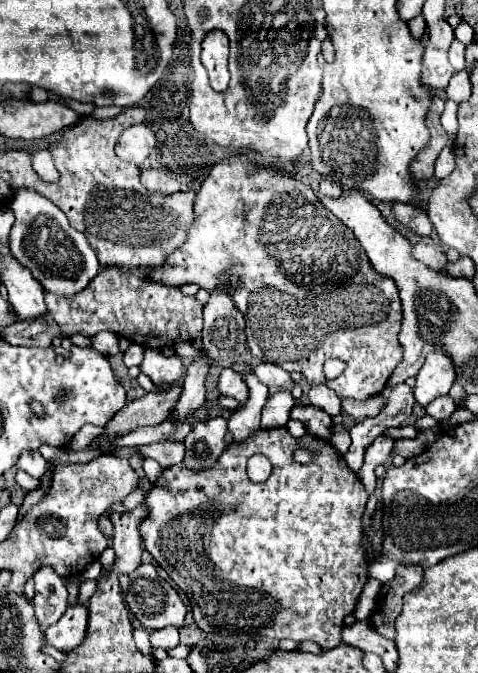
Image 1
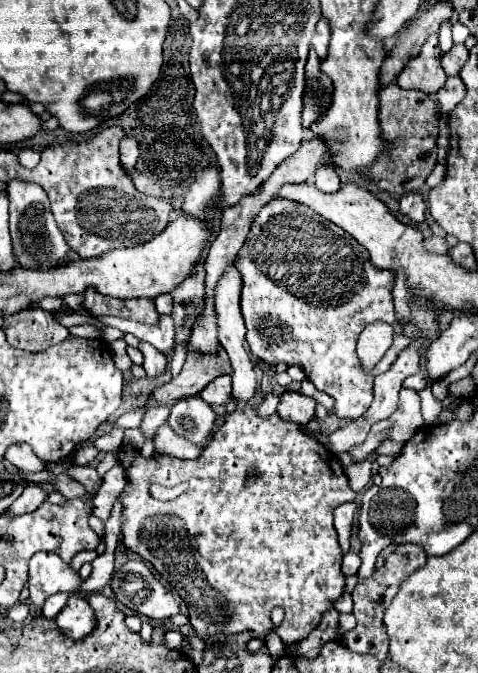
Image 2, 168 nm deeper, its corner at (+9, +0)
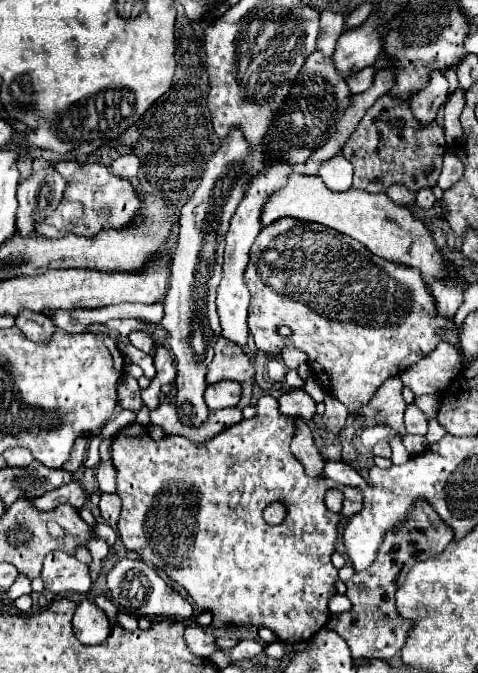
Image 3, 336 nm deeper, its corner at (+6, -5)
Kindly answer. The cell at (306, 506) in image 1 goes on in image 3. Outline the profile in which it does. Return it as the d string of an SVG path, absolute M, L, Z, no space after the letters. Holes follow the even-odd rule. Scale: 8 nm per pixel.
M261 396L257 400L257 404L255 404L255 410L257 410L257 416L253 416L249 420L241 420L239 424L235 424L231 428L225 428L225 432L217 434L213 440L209 440L209 444L203 444L203 446L195 446L189 440L179 438L179 436L165 436L161 442L153 442L149 438L147 430L141 424L129 424L127 428L123 428L113 438L113 444L111 444L111 460L113 460L113 466L117 468L117 494L123 500L123 508L121 508L121 518L119 518L117 530L119 530L119 536L121 536L121 540L123 540L123 544L125 544L127 550L137 552L143 562L153 564L155 568L163 570L171 580L175 580L181 588L185 588L189 592L189 596L195 600L195 604L199 606L199 610L209 612L213 616L213 622L211 622L213 630L229 630L229 628L235 628L235 626L269 628L285 644L307 642L311 636L315 636L327 624L327 620L331 616L327 604L329 604L329 598L335 596L335 592L337 592L335 590L335 582L339 580L337 578L337 568L331 564L331 554L335 552L335 546L337 546L337 534L339 534L337 528L339 528L341 520L351 518L353 514L357 514L361 510L363 496L361 496L361 492L357 488L335 484L333 480L323 478L323 476L309 478L305 474L303 464L289 450L291 438L295 434L295 420L287 418L287 416L281 416L275 398ZM179 484L183 484L187 488L183 494L179 494ZM329 488L337 488L337 490L343 492L345 498L343 498L341 512L331 512L325 506L323 498L325 498L325 492ZM191 500L195 500L195 504L191 504ZM271 502L281 502L287 508L285 520L281 524L277 524L277 526L269 526L263 520L263 508L267 508Z

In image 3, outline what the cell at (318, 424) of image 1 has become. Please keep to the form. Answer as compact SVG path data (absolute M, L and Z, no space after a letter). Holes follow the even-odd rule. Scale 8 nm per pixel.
M289 390L279 398L279 410L285 416L309 422L315 416L315 400L305 390Z

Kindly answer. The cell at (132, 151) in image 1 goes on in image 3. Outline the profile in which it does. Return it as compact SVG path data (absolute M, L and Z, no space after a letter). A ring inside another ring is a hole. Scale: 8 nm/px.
M135 154L121 156L119 160L115 160L111 164L111 172L121 178L133 178L133 176L137 176L137 170L139 170L139 158Z

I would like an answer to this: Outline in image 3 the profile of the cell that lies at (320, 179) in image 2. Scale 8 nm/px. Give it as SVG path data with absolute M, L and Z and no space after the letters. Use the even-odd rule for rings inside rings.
M335 156L327 160L319 168L319 178L325 182L325 186L333 192L345 192L351 188L351 178L353 178L353 166L343 158Z

